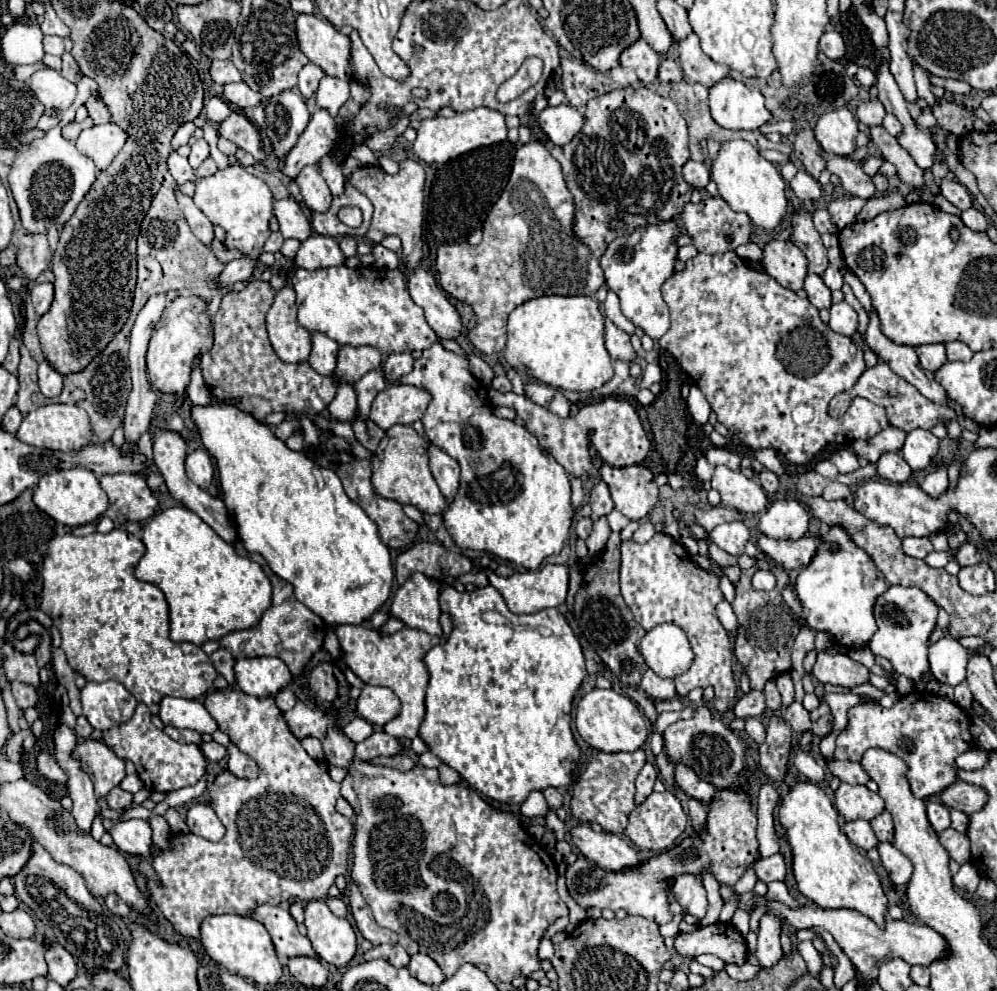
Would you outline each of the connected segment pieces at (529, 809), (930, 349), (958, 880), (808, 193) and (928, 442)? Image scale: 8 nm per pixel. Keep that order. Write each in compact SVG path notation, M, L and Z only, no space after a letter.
M531 791L527 801L521 805L521 813L527 815L527 817L537 817L537 815L545 817L547 809L549 809L549 805L547 805L547 801L545 801L541 791Z
M943 343L919 345L919 347L915 347L915 351L917 351L917 357L921 361L921 367L927 369L927 371L931 371L931 373L935 373L947 361L947 357L945 357L945 345Z
M965 863L965 865L959 869L959 873L953 877L955 887L959 887L959 889L963 889L963 891L969 891L969 893L973 893L973 891L977 889L979 881L981 881L981 877L979 877L977 869L975 869L971 863Z
M799 169L797 175L791 179L791 189L793 193L799 197L799 199L811 199L811 201L817 201L821 199L823 191L821 191L821 185L817 179L813 179L807 171Z
M913 429L907 433L901 455L909 463L911 469L921 471L933 461L937 449L939 449L939 439L931 431Z

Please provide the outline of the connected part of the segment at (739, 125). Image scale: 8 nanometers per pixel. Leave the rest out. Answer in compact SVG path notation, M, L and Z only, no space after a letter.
M725 77L709 87L709 107L711 117L725 129L759 129L771 119L771 113L763 105L763 95L733 77Z

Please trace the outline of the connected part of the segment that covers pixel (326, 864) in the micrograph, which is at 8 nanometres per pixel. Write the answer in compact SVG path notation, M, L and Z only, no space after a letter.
M221 689L207 695L205 707L217 719L219 729L227 733L243 753L257 761L261 773L257 779L237 779L225 771L211 783L208 792L213 801L213 809L227 829L221 841L212 843L191 832L175 835L172 833L172 847L166 851L158 849L151 859L153 869L159 877L157 881L145 881L151 899L157 903L157 907L177 933L193 939L201 937L201 923L209 915L245 915L261 903L279 905L293 899L325 899L327 889L335 883L337 875L345 875L347 871L351 837L354 834L351 820L335 811L335 801L341 796L340 783L335 783L329 777L323 763L307 755L301 741L289 731L273 697L259 699L243 691Z

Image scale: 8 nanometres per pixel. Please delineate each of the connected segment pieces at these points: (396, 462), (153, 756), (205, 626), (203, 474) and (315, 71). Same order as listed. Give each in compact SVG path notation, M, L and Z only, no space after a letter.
M393 425L381 439L377 451L371 459L371 483L373 491L385 499L393 499L401 505L413 505L421 513L443 513L447 509L447 499L439 493L435 479L431 477L427 465L427 441L415 433L413 427Z
M139 703L133 717L109 731L103 731L103 743L121 759L131 759L135 763L137 775L143 785L151 791L169 793L173 789L181 789L187 785L195 785L201 777L201 765L189 765L189 751L185 743L177 743L165 735L165 731L157 729L151 723L151 713L147 705Z
M183 505L163 509L147 519L141 541L145 543L145 555L135 567L135 577L139 581L157 585L165 593L169 603L169 625L173 641L201 645L209 639L221 639L231 631L249 629L257 625L261 613L271 605L271 583L263 569L255 561L239 557L227 541L223 541L207 523L201 521L199 515Z
M197 449L191 455L187 455L185 469L187 469L189 479L195 485L199 485L201 489L207 489L211 485L213 477L215 477L213 461L211 461L211 457L209 457L209 453L205 449Z
M307 63L307 65L299 71L299 83L297 83L297 87L299 87L301 95L307 97L307 99L313 97L315 91L317 91L319 81L321 81L323 77L325 77L325 71L323 71L319 65Z

